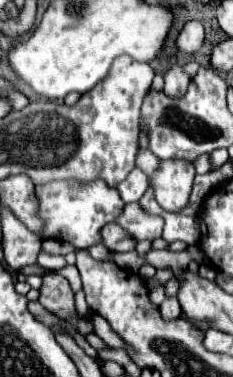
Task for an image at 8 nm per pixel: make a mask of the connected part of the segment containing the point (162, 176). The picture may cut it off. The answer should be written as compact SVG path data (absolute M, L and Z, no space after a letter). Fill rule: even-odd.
M163 160L149 176L155 200L167 212L177 212L189 202L195 166L191 160Z

